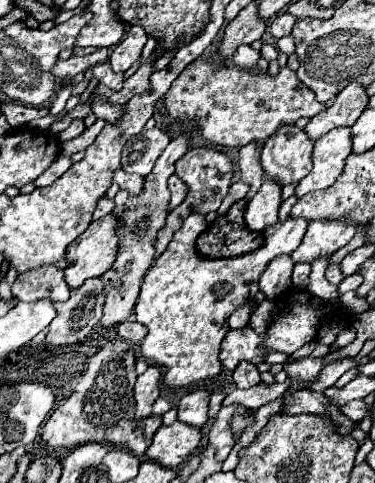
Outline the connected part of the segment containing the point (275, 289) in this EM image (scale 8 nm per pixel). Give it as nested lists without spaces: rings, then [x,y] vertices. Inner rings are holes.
[[[291,255],[275,257],[275,261],[269,261],[267,269],[259,277],[259,289],[267,295],[267,299],[275,299],[289,289],[293,265],[295,263],[291,261]]]

